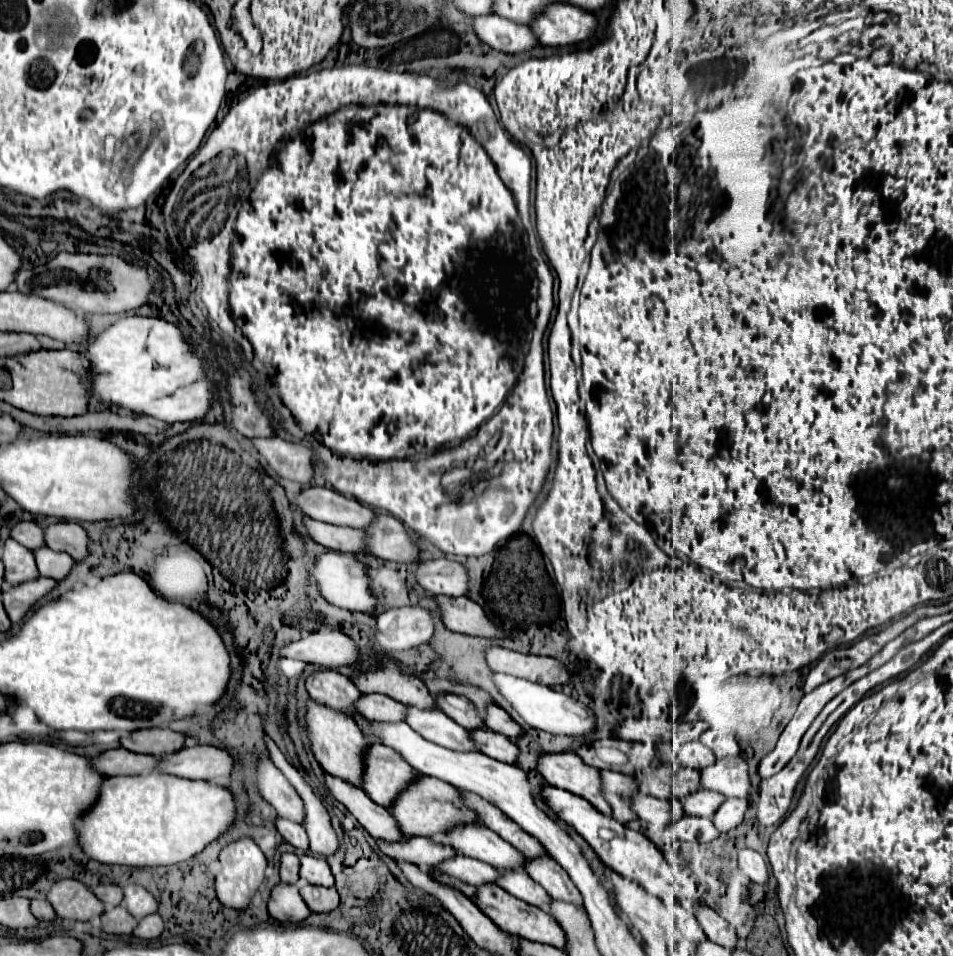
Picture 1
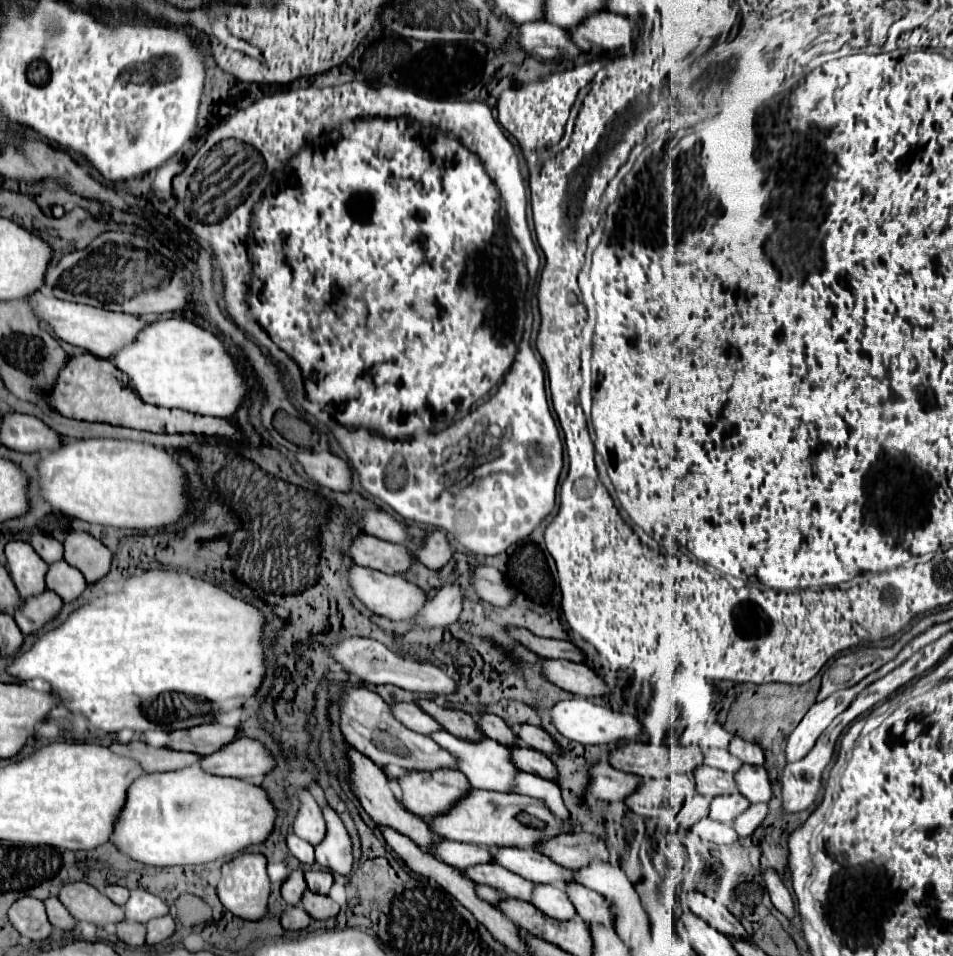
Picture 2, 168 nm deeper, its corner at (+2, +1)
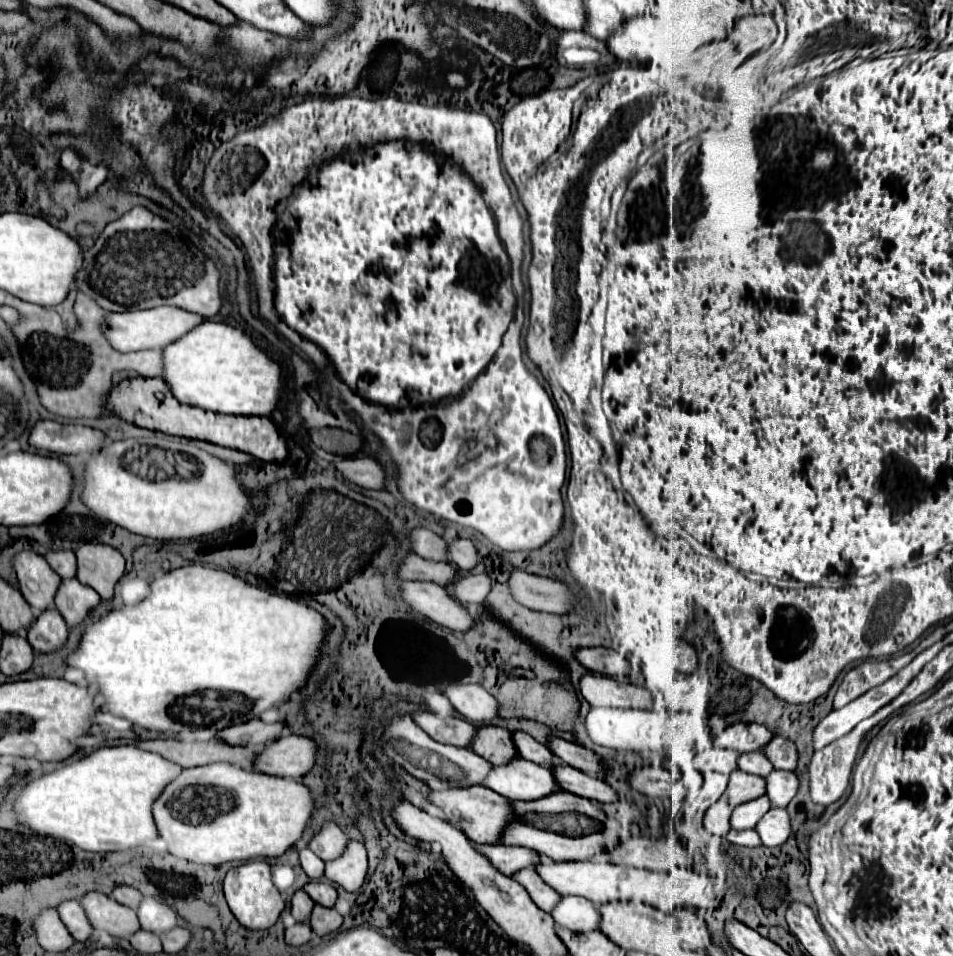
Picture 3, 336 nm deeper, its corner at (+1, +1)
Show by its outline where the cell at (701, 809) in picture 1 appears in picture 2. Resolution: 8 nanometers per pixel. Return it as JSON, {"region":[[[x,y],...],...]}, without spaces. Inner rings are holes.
{"region":[[[721,795],[709,799],[709,813],[707,817],[719,823],[731,823],[741,811],[745,811],[751,803],[741,795]]]}

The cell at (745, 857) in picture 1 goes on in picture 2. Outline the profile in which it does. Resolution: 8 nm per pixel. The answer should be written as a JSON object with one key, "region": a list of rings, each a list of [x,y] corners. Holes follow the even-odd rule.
{"region":[[[765,869],[765,871],[763,871],[763,885],[765,885],[765,889],[767,889],[767,893],[769,893],[773,905],[775,905],[787,919],[791,919],[791,917],[795,915],[793,899],[791,899],[791,895],[789,895],[787,887],[783,885],[781,877],[777,875],[777,871]]]}

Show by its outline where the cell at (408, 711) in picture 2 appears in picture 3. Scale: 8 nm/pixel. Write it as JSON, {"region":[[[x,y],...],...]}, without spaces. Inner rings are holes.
{"region":[[[418,711],[414,715],[414,721],[438,743],[454,745],[454,747],[470,747],[478,727],[468,723],[466,719],[452,717],[452,719],[440,719],[428,711]]]}

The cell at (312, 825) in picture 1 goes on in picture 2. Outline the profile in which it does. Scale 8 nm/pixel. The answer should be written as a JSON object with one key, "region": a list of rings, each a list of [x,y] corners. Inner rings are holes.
{"region":[[[329,805],[321,807],[321,811],[325,817],[327,833],[325,833],[325,839],[319,845],[315,845],[315,861],[321,867],[327,867],[341,875],[349,875],[351,865],[353,865],[349,833],[345,825],[341,823],[341,819],[337,817],[337,813]]]}

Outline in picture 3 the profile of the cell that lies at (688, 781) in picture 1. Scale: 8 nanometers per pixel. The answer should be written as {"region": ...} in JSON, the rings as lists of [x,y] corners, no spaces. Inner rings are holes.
{"region":[[[730,773],[730,787],[726,793],[726,799],[732,807],[738,807],[746,801],[758,799],[766,793],[766,779],[758,777],[758,775],[750,775],[750,773]]]}

